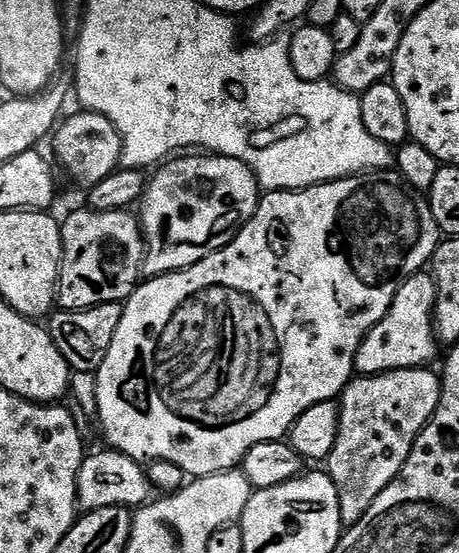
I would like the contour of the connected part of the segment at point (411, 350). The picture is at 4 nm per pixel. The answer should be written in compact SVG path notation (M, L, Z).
M417 273L396 288L396 296L382 321L374 325L356 354L356 371L360 375L382 375L385 371L401 371L431 364L438 339L434 334L436 283L431 274Z

